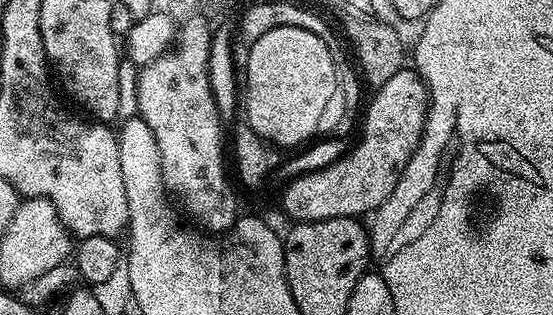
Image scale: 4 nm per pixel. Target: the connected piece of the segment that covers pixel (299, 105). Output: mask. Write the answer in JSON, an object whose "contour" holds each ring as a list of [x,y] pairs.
{"contour":[[[282,26],[278,30],[270,30],[270,34],[262,34],[262,38],[254,41],[248,51],[248,89],[246,87],[242,92],[242,108],[248,111],[246,124],[253,128],[259,134],[263,141],[267,141],[269,145],[275,146],[277,149],[292,148],[295,144],[300,144],[303,140],[308,140],[311,136],[315,137],[318,133],[319,120],[324,117],[328,111],[329,105],[332,104],[336,96],[335,90],[335,55],[333,49],[326,46],[326,42],[318,35],[310,33],[308,30],[300,30],[295,26]]]}

